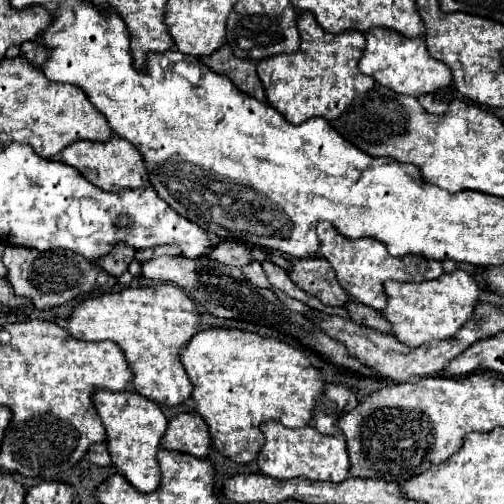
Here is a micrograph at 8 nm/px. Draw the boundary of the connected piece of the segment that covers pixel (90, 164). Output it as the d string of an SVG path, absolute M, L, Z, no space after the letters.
M112 136L106 142L94 142L94 140L78 140L70 146L66 146L60 154L64 164L70 164L72 168L78 168L86 180L96 184L102 190L120 190L120 188L140 188L148 186L146 166L142 162L140 152L126 140Z

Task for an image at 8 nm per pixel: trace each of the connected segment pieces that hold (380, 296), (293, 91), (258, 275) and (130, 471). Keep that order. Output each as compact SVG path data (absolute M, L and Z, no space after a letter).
M320 222L316 226L316 234L320 240L320 254L330 262L330 266L336 272L338 284L358 302L374 308L384 310L386 308L386 294L384 294L384 280L398 280L398 282L426 282L434 280L444 274L442 262L426 260L424 256L402 256L394 258L388 254L386 246L374 238L358 238L350 240L336 232L336 228L330 222Z
M310 12L298 16L300 50L296 54L280 54L260 60L256 64L258 78L264 84L266 100L274 106L290 124L302 124L312 116L336 120L340 112L354 100L354 96L368 92L374 86L370 76L358 70L358 60L362 56L366 38L362 32L328 34L324 32Z
M254 261L252 264L244 266L241 270L246 278L248 278L255 286L270 288L275 291L275 288L268 282L260 262Z
M96 390L92 394L92 404L106 428L106 446L112 456L112 464L138 492L154 492L154 488L160 486L160 466L156 454L160 450L160 440L168 424L158 404L128 390Z

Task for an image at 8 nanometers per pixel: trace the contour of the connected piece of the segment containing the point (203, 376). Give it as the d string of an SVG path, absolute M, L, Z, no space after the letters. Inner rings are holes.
M210 328L200 330L192 336L192 340L180 352L182 366L194 386L192 400L196 402L194 412L202 416L208 426L212 446L226 458L236 464L248 464L256 458L264 444L264 434L260 424L266 420L276 420L286 428L302 428L308 426L312 418L312 410L316 400L324 390L322 374L312 368L304 350L298 350L290 344L278 342L274 338L262 338L252 332L244 330L230 330L230 328Z

